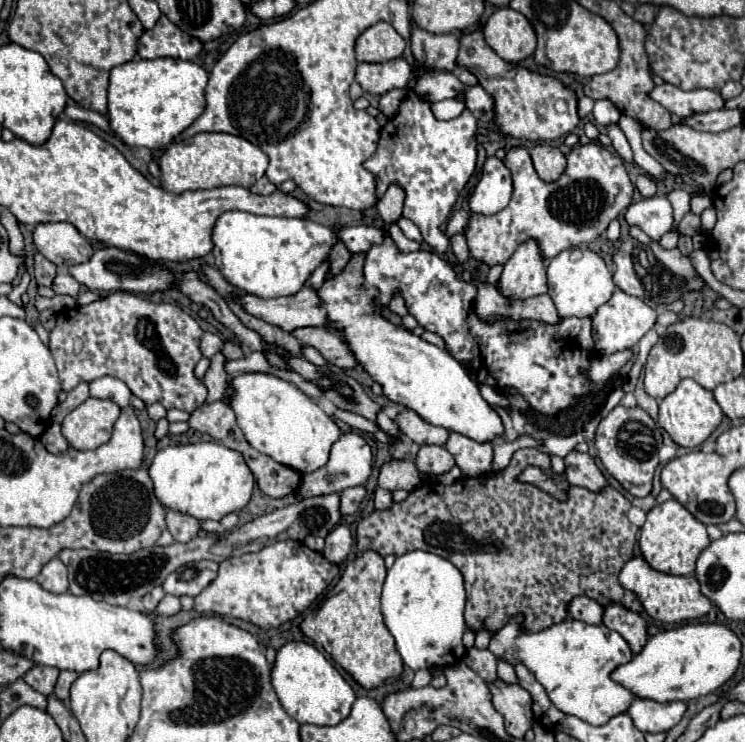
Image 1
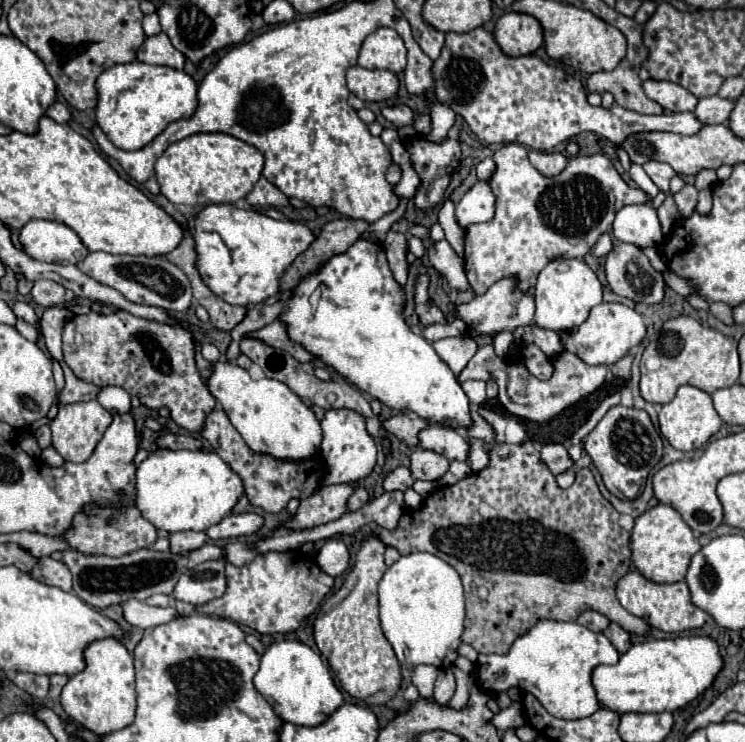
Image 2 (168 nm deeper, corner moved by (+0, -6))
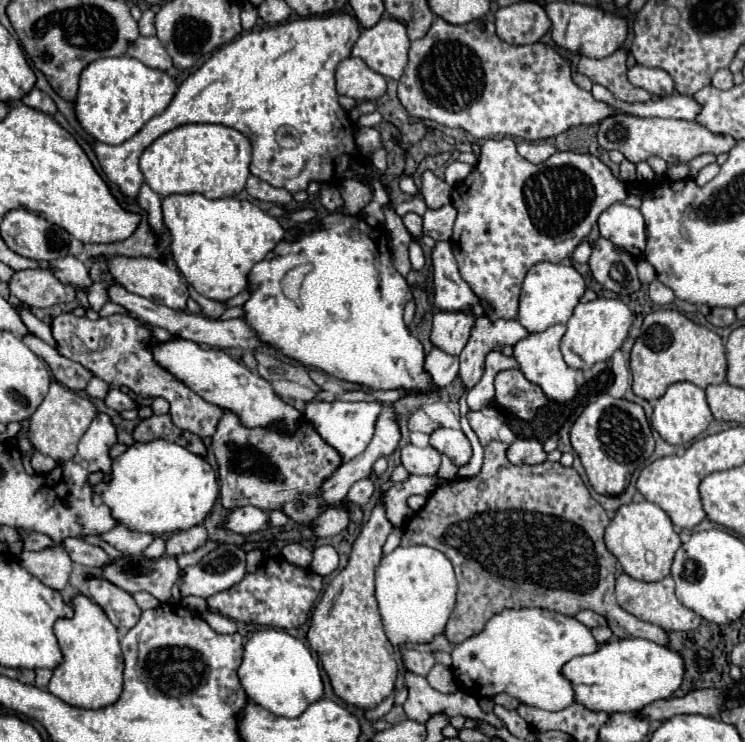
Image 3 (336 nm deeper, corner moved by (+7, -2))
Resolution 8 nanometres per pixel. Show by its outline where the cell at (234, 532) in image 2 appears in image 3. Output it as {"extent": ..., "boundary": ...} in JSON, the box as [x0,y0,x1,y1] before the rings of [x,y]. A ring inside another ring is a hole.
{"extent":[220,506,268,536],"boundary":[[[242,506],[242,508],[234,508],[220,526],[228,528],[236,534],[246,536],[246,534],[254,534],[254,532],[264,530],[268,526],[268,516],[260,508]]]}

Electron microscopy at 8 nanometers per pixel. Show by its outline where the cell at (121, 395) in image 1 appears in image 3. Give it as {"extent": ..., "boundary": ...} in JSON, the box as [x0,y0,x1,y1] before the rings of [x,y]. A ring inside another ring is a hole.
{"extent":[104,388,134,412],"boundary":[[[110,388],[110,390],[108,390],[108,396],[104,398],[104,404],[106,404],[108,408],[116,410],[116,412],[122,412],[122,410],[130,410],[130,408],[134,408],[134,400],[132,400],[128,394],[120,392],[118,388]]]}

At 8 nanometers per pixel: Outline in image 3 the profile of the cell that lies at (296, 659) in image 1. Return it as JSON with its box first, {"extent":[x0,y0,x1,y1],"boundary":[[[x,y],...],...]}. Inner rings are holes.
{"extent":[238,630,324,718],"boundary":[[[258,630],[252,634],[244,646],[244,658],[238,676],[248,700],[260,704],[276,716],[298,718],[310,704],[324,696],[320,668],[310,650],[298,638],[282,630]]]}

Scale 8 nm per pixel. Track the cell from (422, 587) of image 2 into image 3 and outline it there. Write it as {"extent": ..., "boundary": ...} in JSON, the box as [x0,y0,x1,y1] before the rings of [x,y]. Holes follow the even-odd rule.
{"extent":[376,546,456,646],"boundary":[[[398,546],[392,554],[384,556],[380,566],[376,568],[376,600],[384,624],[384,632],[390,640],[392,646],[402,646],[406,642],[412,644],[428,644],[434,640],[434,636],[442,634],[446,628],[446,622],[454,610],[456,604],[456,576],[450,560],[442,554],[436,552],[434,548],[428,546],[408,546],[402,548]]]}

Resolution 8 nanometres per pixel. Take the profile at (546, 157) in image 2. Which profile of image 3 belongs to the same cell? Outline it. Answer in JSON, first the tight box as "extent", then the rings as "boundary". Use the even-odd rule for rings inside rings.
{"extent":[518,142,556,164],"boundary":[[[522,142],[522,144],[518,144],[518,152],[532,164],[540,164],[540,162],[548,160],[556,152],[556,148],[548,142]]]}

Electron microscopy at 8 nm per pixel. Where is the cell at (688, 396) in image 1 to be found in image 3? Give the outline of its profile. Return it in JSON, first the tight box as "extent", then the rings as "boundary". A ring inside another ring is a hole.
{"extent":[652,382,712,444],"boundary":[[[676,382],[672,384],[662,398],[654,404],[652,414],[652,428],[668,442],[668,444],[688,444],[694,438],[698,438],[708,424],[712,422],[712,412],[706,402],[706,394],[702,388],[690,384],[690,382]]]}

